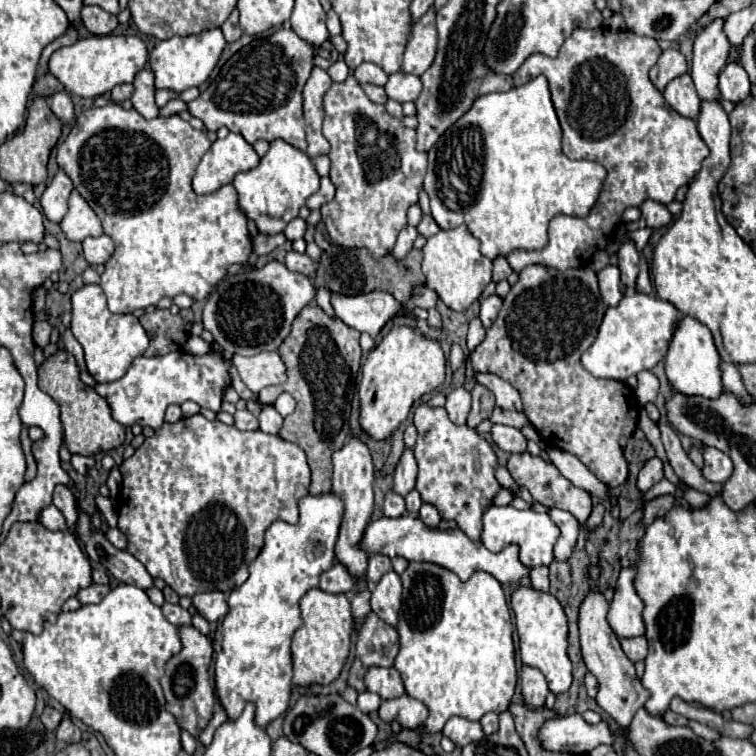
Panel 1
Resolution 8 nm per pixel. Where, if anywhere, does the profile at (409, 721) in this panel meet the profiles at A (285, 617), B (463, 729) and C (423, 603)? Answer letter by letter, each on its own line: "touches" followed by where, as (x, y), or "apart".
A: apart
B: apart
C: touches (421, 702)

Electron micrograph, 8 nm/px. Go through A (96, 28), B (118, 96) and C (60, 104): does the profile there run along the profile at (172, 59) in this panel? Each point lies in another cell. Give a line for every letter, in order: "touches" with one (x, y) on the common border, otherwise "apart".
A: apart
B: apart
C: apart

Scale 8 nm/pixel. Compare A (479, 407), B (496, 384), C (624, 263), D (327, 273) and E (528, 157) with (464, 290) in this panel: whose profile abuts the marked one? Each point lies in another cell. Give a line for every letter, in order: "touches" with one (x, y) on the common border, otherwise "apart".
A: apart
B: apart
C: apart
D: touches (420, 267)
E: touches (473, 236)

